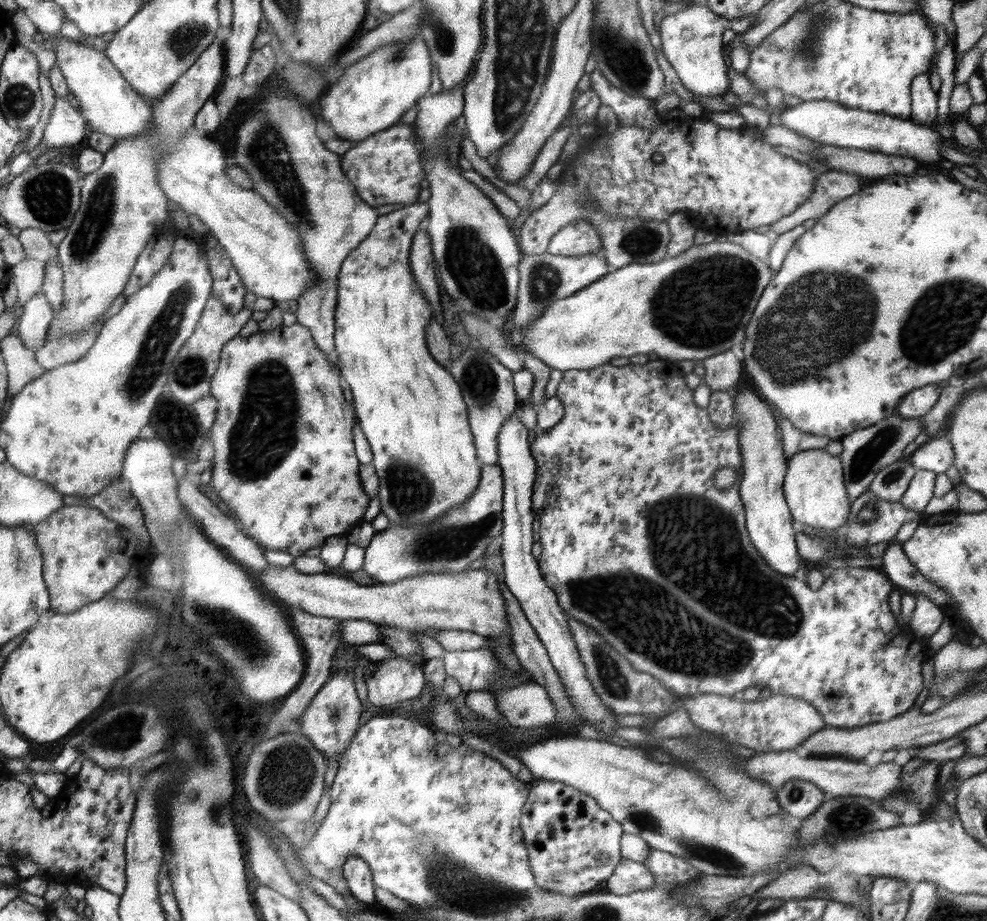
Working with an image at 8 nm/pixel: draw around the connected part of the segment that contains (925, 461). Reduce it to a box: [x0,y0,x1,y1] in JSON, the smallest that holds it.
[907,435,954,473]

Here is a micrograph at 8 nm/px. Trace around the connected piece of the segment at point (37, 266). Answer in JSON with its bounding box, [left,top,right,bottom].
[9,258,45,308]

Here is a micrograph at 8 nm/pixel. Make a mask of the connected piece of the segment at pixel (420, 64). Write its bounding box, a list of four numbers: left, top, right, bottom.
[320,36,431,142]

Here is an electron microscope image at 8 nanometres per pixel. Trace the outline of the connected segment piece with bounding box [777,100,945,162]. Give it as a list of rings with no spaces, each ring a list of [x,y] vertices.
[[[802,101],[794,107],[777,111],[780,125],[797,132],[804,138],[845,148],[876,151],[887,155],[910,156],[922,162],[940,162],[940,147],[944,139],[935,126],[919,125],[909,119],[901,119],[879,112],[849,109],[830,101]]]

